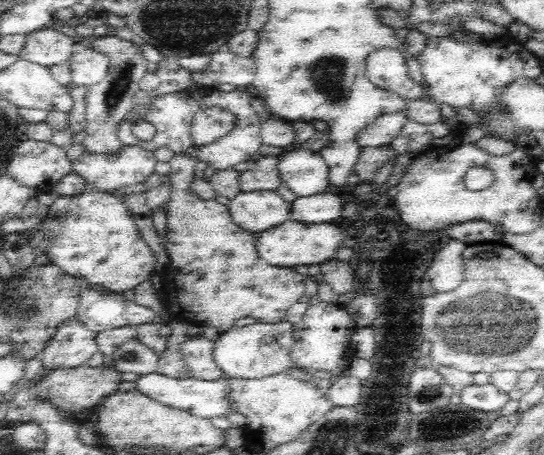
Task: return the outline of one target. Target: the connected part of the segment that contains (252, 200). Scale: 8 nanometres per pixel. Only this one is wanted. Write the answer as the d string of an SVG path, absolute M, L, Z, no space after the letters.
M277 191L241 192L232 199L228 207L232 220L242 229L252 233L264 233L272 227L282 225L284 221L290 219L292 211L292 204L285 201Z

